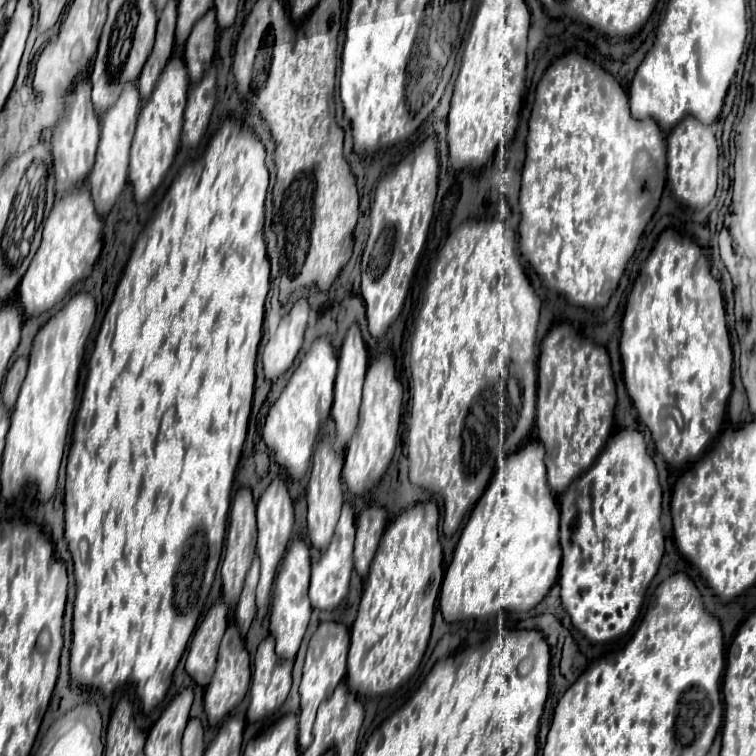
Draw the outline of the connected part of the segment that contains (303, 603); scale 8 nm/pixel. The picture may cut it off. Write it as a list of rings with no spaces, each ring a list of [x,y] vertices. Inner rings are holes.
[[[295,537],[285,553],[285,559],[279,567],[279,573],[275,577],[275,587],[273,587],[273,603],[271,603],[271,635],[277,641],[277,653],[279,657],[287,657],[289,661],[295,661],[299,645],[303,641],[303,635],[307,631],[309,619],[311,619],[311,601],[309,601],[309,547],[301,543],[299,537]]]

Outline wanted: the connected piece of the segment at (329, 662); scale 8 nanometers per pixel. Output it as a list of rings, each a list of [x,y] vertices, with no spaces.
[[[327,621],[321,623],[317,633],[309,641],[303,681],[301,681],[301,711],[299,711],[299,747],[307,749],[313,741],[313,723],[319,705],[335,691],[339,681],[345,677],[347,671],[347,651],[349,651],[349,629],[341,623]]]

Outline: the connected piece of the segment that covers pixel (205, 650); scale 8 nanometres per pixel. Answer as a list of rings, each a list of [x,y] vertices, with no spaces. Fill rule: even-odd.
[[[217,601],[201,619],[187,651],[185,669],[193,681],[201,687],[207,687],[217,663],[217,649],[227,629],[227,605]]]

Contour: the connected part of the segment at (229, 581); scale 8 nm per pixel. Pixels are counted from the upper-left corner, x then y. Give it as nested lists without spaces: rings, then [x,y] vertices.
[[[243,487],[233,497],[231,515],[229,515],[229,531],[227,531],[227,549],[225,549],[225,559],[223,559],[223,567],[221,567],[221,575],[223,575],[223,601],[231,609],[235,609],[235,605],[239,601],[239,593],[243,589],[243,581],[247,577],[247,569],[251,567],[251,561],[255,557],[255,543],[257,543],[255,501],[253,501],[251,489]]]

